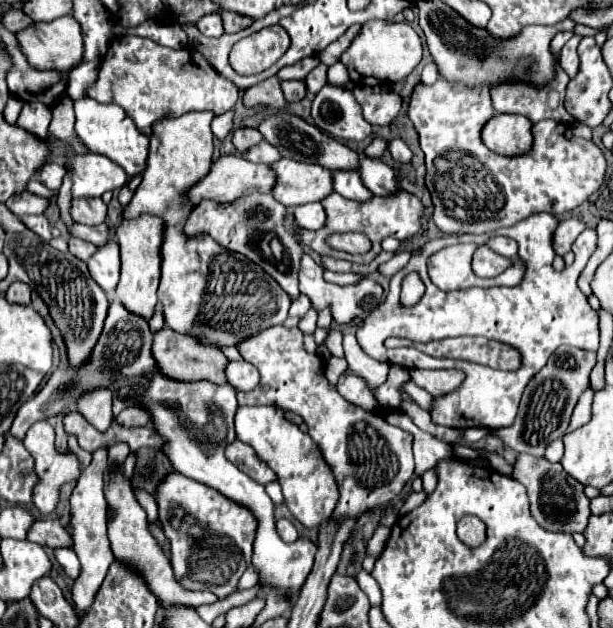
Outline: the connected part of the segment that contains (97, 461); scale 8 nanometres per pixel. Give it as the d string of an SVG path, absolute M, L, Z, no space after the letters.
M106 449L94 451L92 463L78 477L78 483L70 497L70 515L72 515L70 529L72 529L72 539L74 539L74 551L82 565L82 573L76 579L74 589L72 589L72 599L74 599L78 611L86 611L86 607L90 607L90 603L94 603L94 595L98 593L98 587L102 585L106 569L114 561L108 533L106 533L106 507L108 505L106 505L104 491L102 491L102 487L104 487L102 475L106 469L108 469L108 451Z

